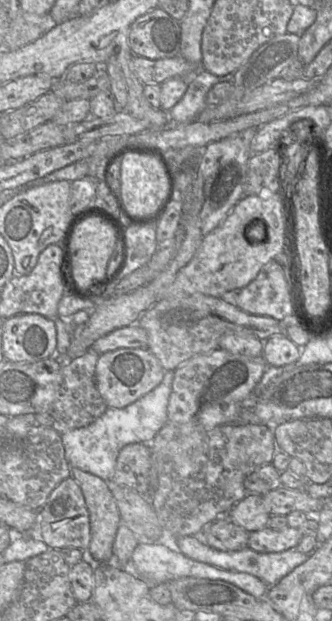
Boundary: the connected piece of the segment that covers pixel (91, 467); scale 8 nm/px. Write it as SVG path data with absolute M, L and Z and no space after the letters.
M167 370L162 381L124 408L108 407L93 423L61 434L65 458L71 468L78 468L109 482L113 477L116 459L120 450L132 443L149 444L167 423L167 407L172 389L174 373Z

